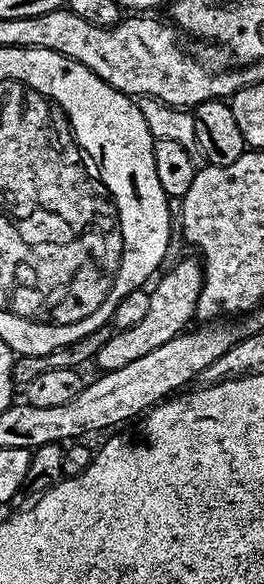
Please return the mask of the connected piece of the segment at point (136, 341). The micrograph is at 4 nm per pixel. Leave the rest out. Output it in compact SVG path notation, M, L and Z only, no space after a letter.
M196 257L193 258L181 258L169 271L166 269L152 283L153 291L149 294L149 307L145 315L126 334L109 338L98 348L97 362L102 371L118 370L123 368L123 364L131 364L131 360L139 360L139 356L147 356L147 352L159 348L159 344L167 344L167 340L182 333L192 323L189 321L194 321L205 275L202 263Z

